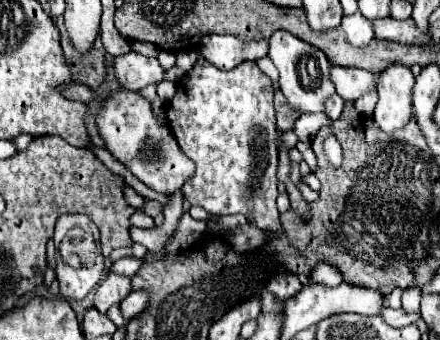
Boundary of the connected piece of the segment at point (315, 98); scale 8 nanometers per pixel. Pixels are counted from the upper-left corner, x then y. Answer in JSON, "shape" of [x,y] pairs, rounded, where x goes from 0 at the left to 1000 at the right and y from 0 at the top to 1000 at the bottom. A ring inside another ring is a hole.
{"shape":[[[623,91],[623,103],[614,109],[614,150],[609,168],[618,174],[618,185],[627,191],[636,232],[636,268],[645,274],[655,309],[677,326],[682,338],[695,332],[736,332],[736,303],[741,291],[750,291],[750,279],[764,274],[759,244],[750,238],[750,185],[741,174],[741,162],[700,132],[686,126],[677,109],[659,103],[655,91]]]}

